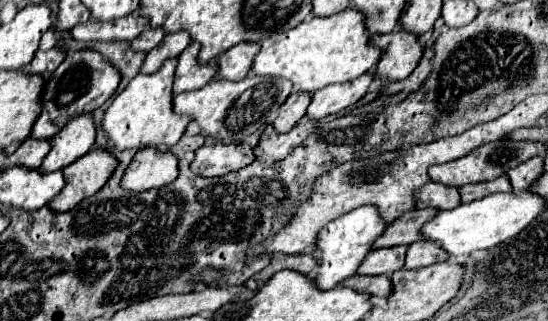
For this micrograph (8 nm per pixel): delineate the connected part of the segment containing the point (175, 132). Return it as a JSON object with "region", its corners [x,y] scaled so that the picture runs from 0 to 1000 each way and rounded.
{"region":[[[308,181],[297,193],[297,206],[279,224],[279,231],[250,231],[235,268],[206,312],[206,324],[199,330],[199,343],[192,349],[188,368],[188,399],[195,411],[195,424],[203,430],[203,442],[217,461],[217,467],[232,467],[232,461],[268,461],[268,455],[283,455],[283,461],[312,461],[316,449],[327,442],[327,430],[334,424],[341,386],[349,380],[349,361],[334,361],[316,349],[316,231],[323,212],[323,181]]]}

